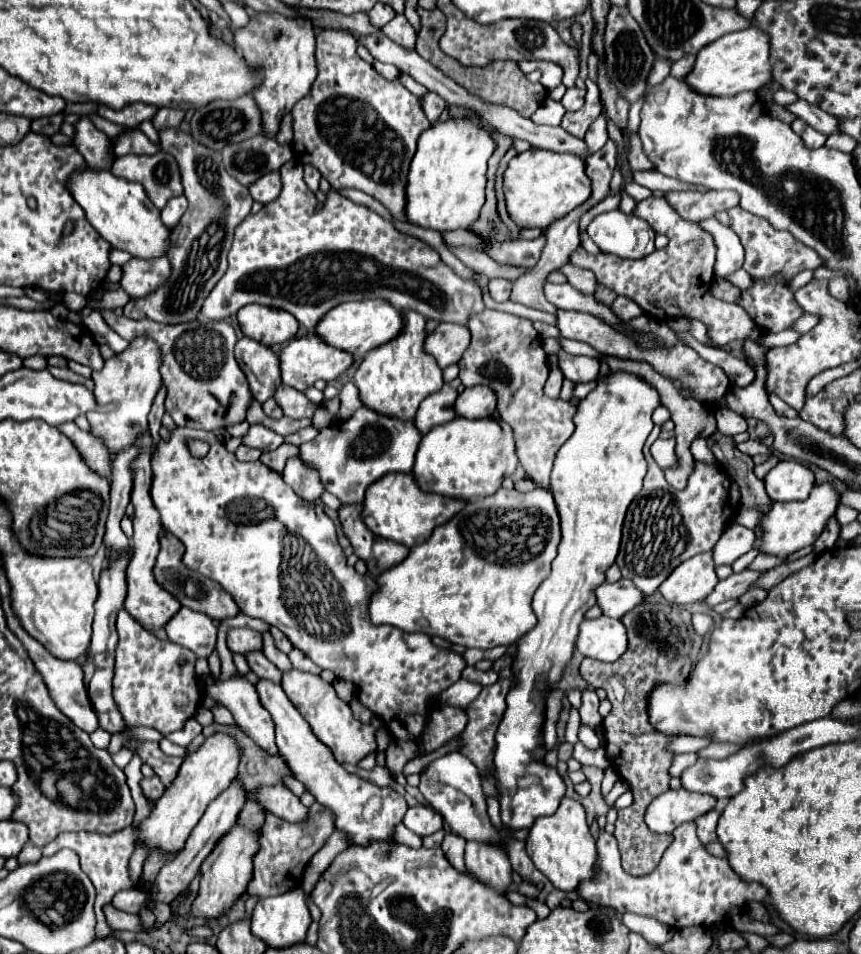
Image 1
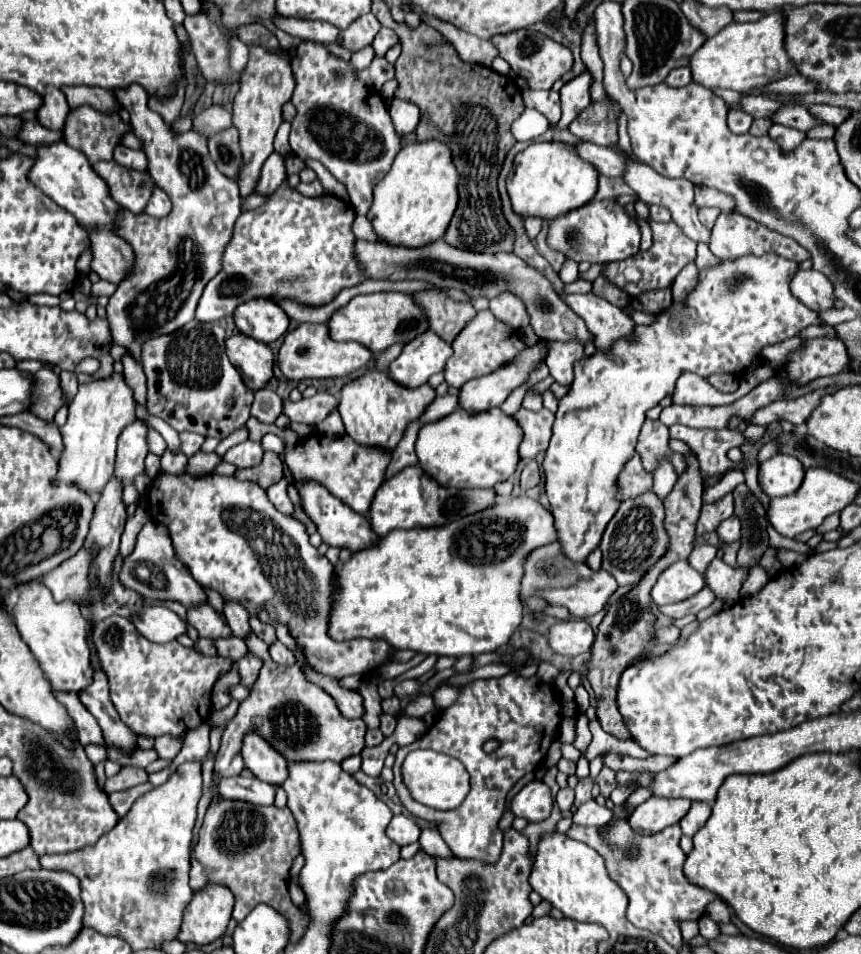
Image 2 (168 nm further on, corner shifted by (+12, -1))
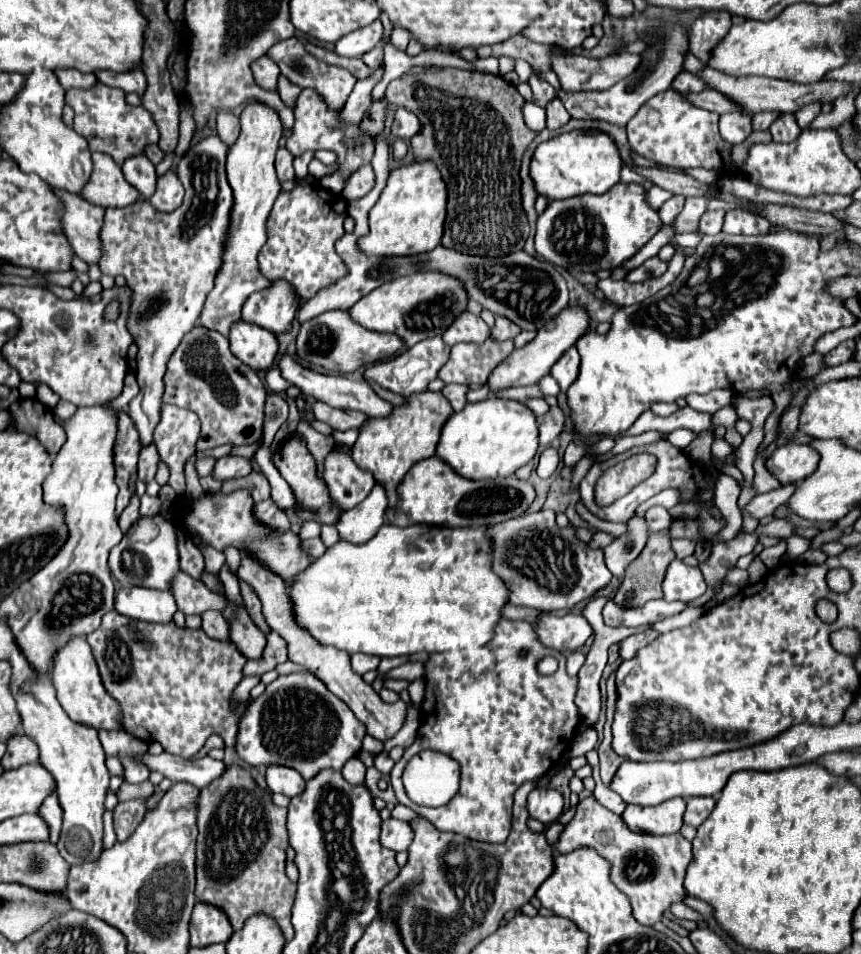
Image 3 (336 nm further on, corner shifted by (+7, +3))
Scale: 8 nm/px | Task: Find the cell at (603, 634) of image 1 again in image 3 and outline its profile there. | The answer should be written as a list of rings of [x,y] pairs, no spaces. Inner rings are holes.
[[[541,612],[533,624],[533,630],[543,646],[559,652],[581,648],[585,640],[593,634],[589,622],[577,614],[555,616]]]

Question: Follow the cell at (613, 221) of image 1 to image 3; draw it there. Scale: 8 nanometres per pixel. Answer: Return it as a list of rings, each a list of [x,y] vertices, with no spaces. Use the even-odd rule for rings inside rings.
[[[619,182],[601,196],[583,194],[551,200],[545,212],[537,218],[535,250],[547,262],[565,270],[613,270],[637,254],[661,226],[659,212],[647,202],[647,190],[641,184]]]

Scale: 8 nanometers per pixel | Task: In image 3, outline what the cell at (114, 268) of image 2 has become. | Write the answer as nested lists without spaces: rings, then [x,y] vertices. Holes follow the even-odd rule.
[[[53,190],[63,204],[61,230],[67,236],[73,252],[91,264],[101,258],[99,230],[103,226],[103,206],[93,206],[85,202],[79,194],[65,194],[65,190]]]

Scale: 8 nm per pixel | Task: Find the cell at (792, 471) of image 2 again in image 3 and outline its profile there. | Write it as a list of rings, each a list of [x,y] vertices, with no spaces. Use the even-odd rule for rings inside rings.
[[[783,444],[769,458],[767,468],[781,484],[801,482],[815,472],[819,464],[819,454],[807,444]]]

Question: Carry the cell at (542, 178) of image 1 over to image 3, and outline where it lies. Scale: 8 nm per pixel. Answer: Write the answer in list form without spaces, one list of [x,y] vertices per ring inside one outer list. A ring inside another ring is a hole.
[[[573,130],[559,134],[537,146],[531,160],[531,178],[539,194],[549,200],[571,198],[581,194],[603,194],[609,192],[621,178],[623,160],[615,146],[615,140],[605,132],[583,132]]]

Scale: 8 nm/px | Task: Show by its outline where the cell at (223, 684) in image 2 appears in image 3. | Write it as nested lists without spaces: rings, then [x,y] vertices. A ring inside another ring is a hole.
[[[269,632],[261,658],[249,660],[245,664],[245,676],[265,674],[265,672],[273,670],[277,664],[283,664],[283,662],[287,662],[287,646],[285,646],[281,636],[277,636],[275,632]]]

